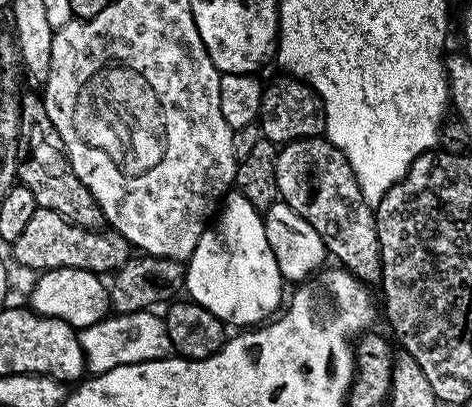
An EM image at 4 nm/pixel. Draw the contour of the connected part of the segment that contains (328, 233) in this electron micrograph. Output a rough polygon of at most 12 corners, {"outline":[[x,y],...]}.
{"outline":[[325,136],[285,142],[281,204],[324,227],[326,248],[381,282],[374,209]]}

